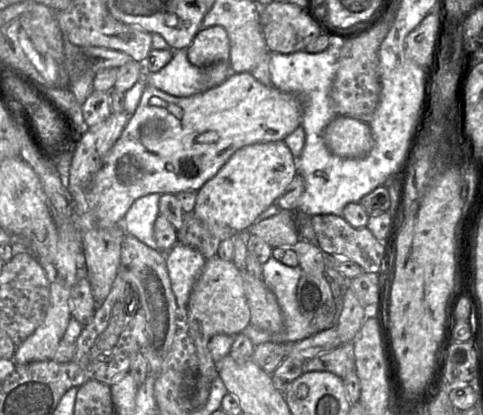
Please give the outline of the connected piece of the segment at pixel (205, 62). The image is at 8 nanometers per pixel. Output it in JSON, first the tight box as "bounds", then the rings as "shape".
{"bounds":[187,26,230,68],"shape":[[[222,26],[201,28],[187,48],[188,61],[198,68],[227,63],[230,39]]]}

